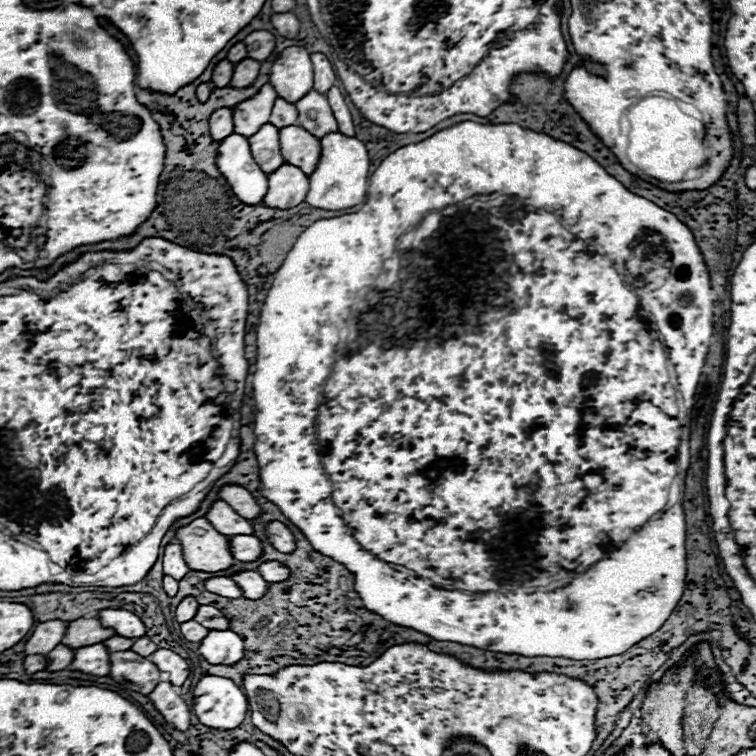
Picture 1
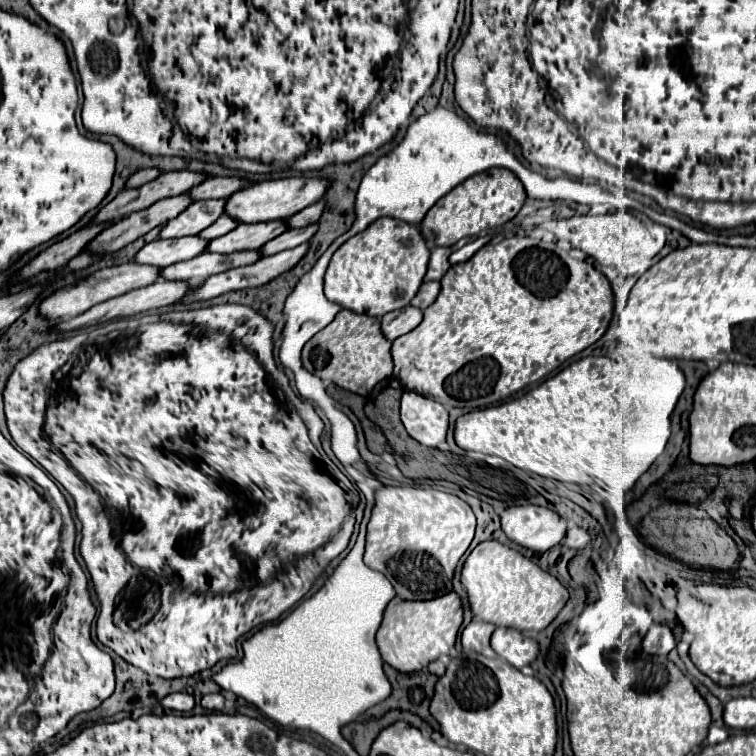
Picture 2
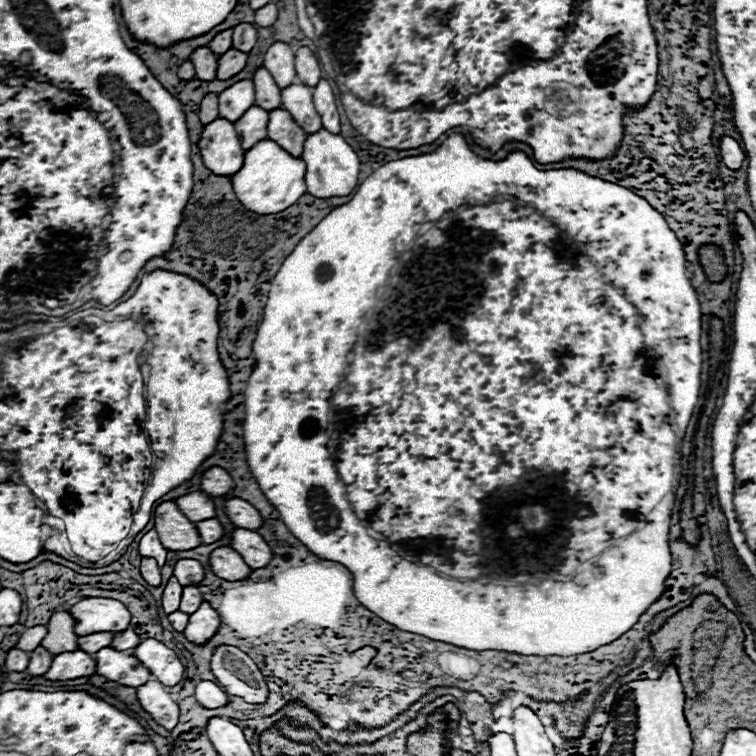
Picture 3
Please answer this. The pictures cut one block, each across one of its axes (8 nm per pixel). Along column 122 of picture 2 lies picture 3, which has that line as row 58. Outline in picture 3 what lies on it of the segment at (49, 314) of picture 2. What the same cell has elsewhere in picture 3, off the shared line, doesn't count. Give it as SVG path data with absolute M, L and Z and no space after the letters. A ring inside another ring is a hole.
M274 42L264 54L264 66L272 74L274 82L282 86L290 86L296 80L294 68L294 50L286 42Z

